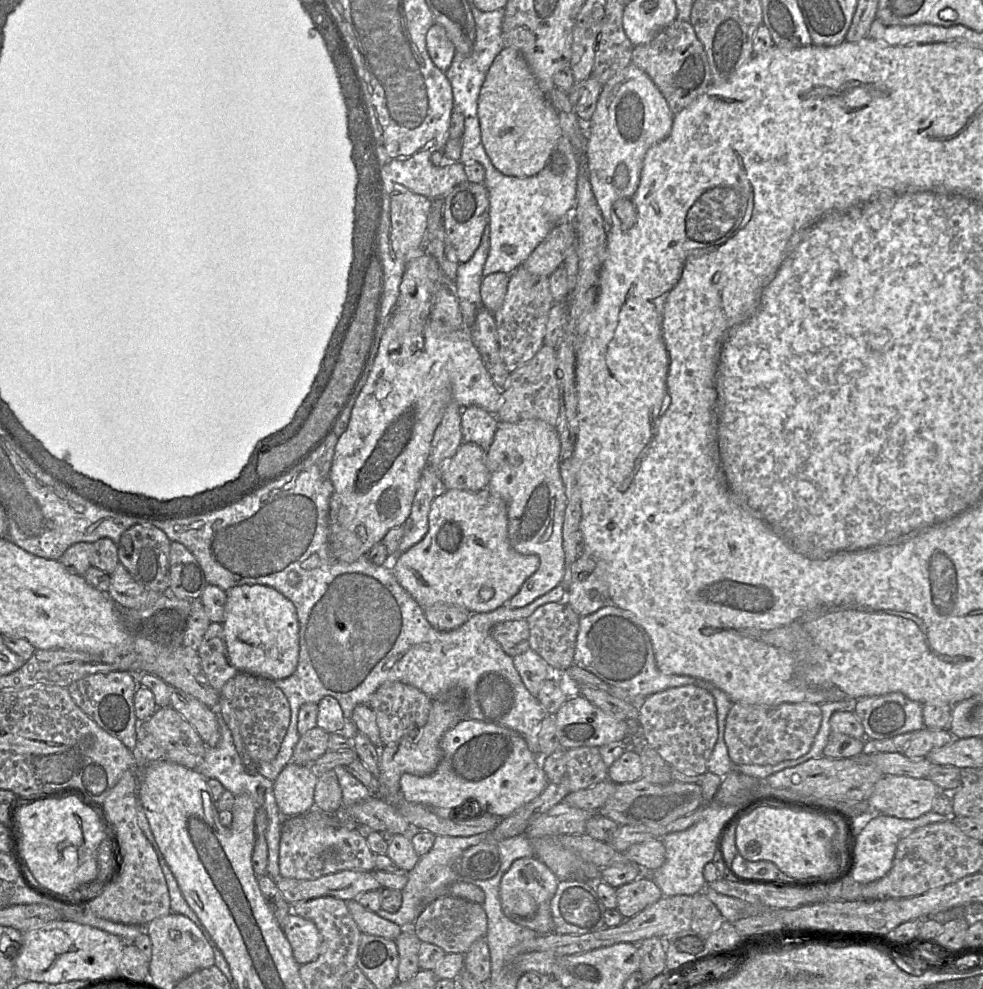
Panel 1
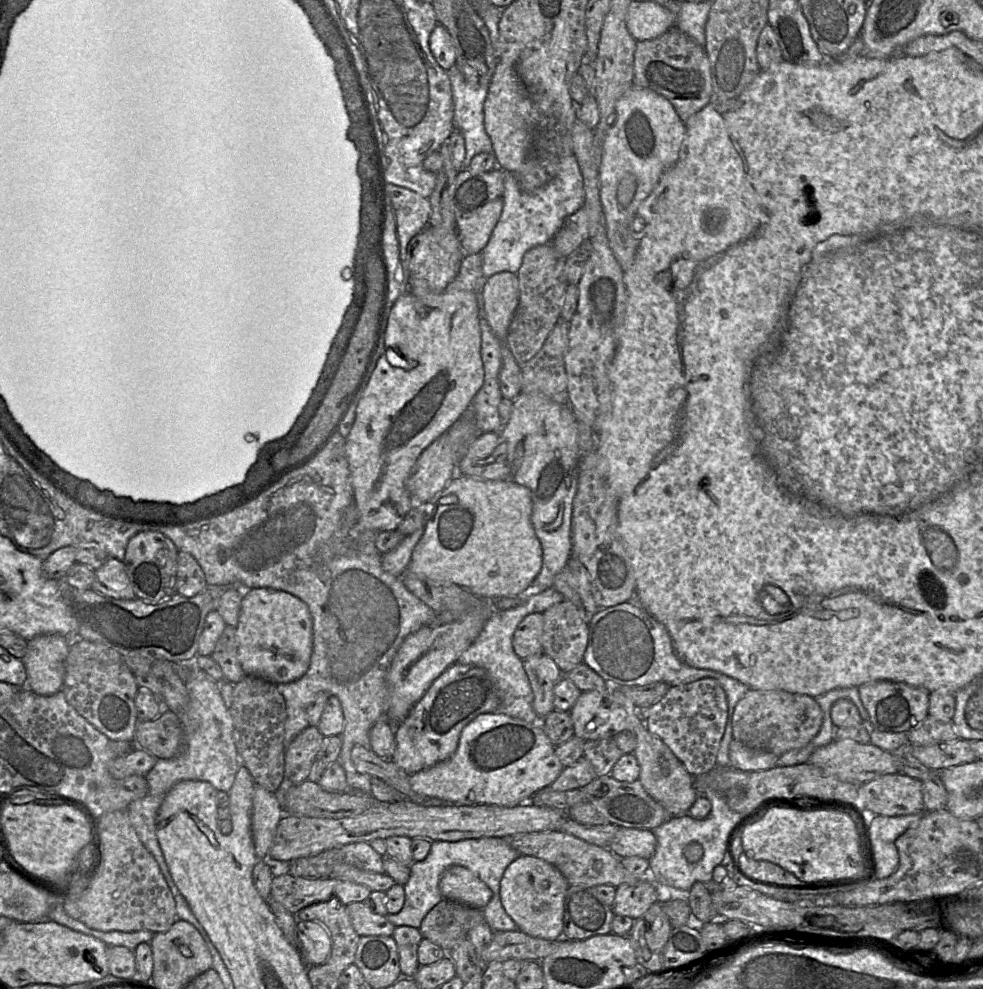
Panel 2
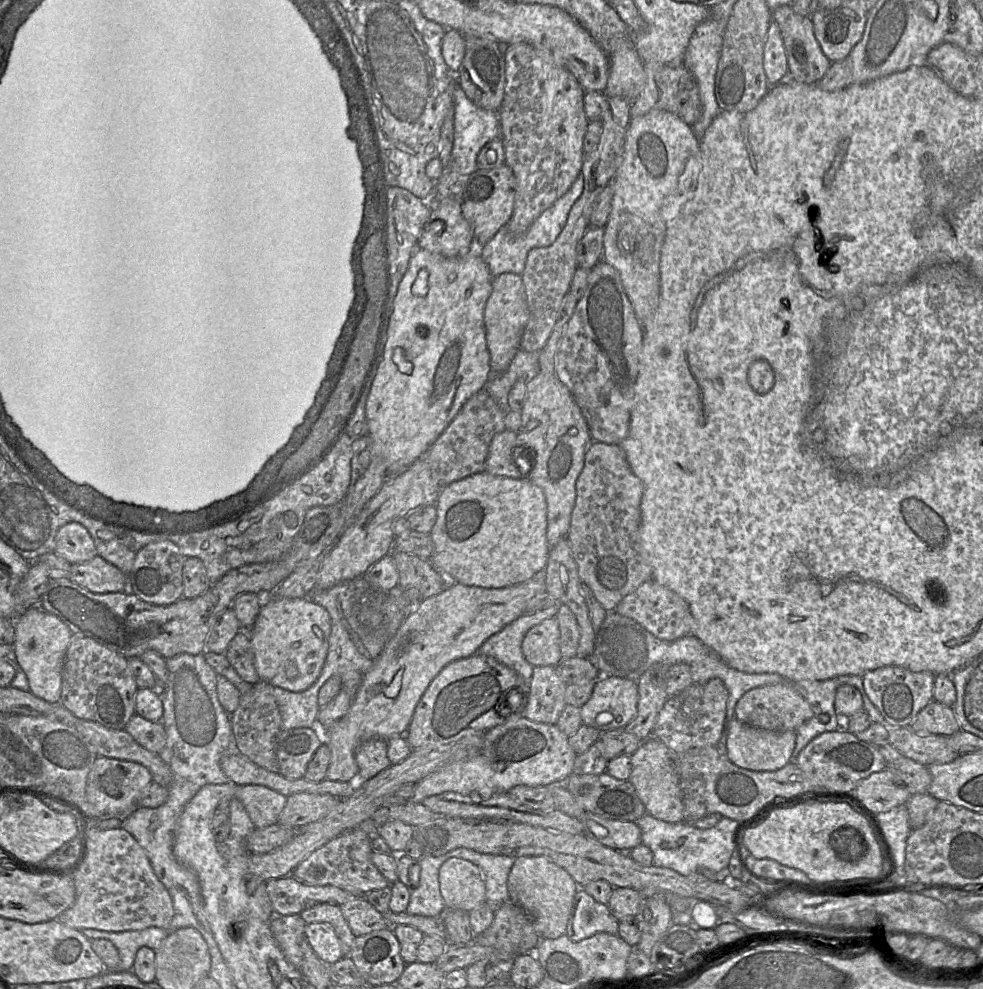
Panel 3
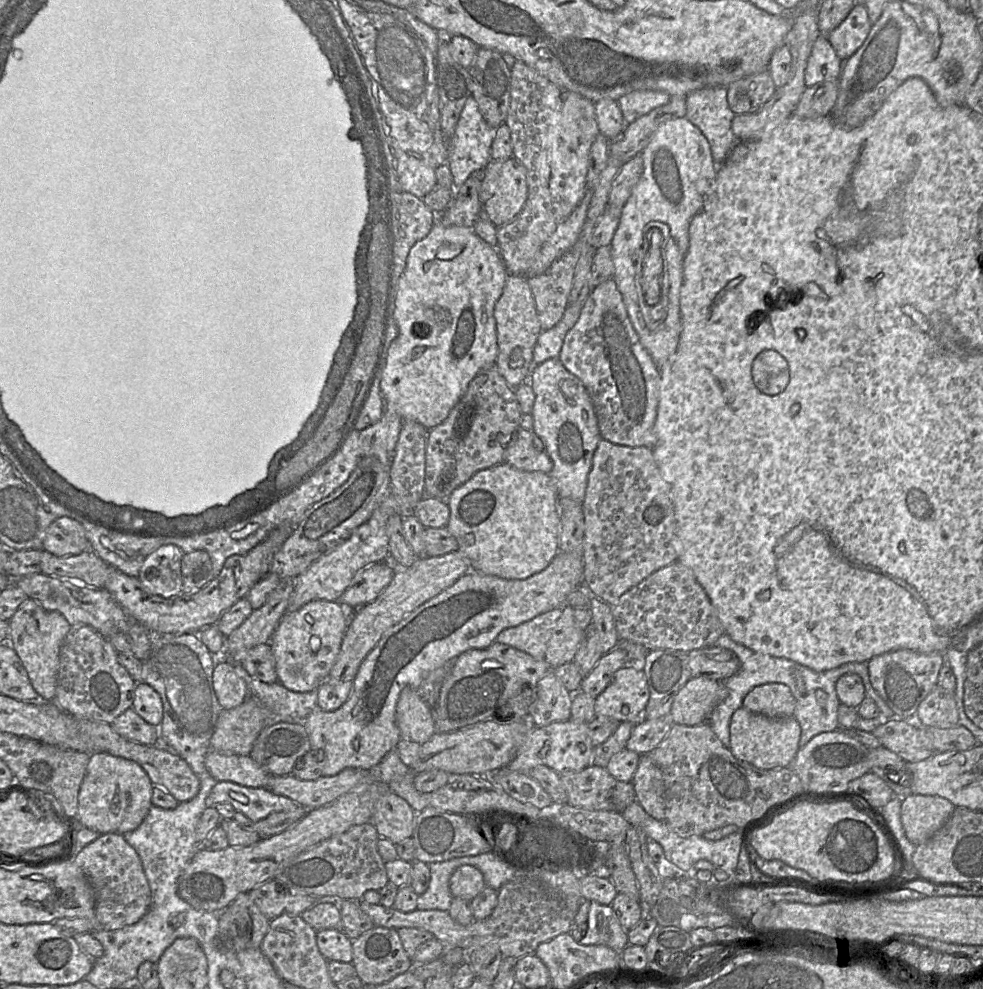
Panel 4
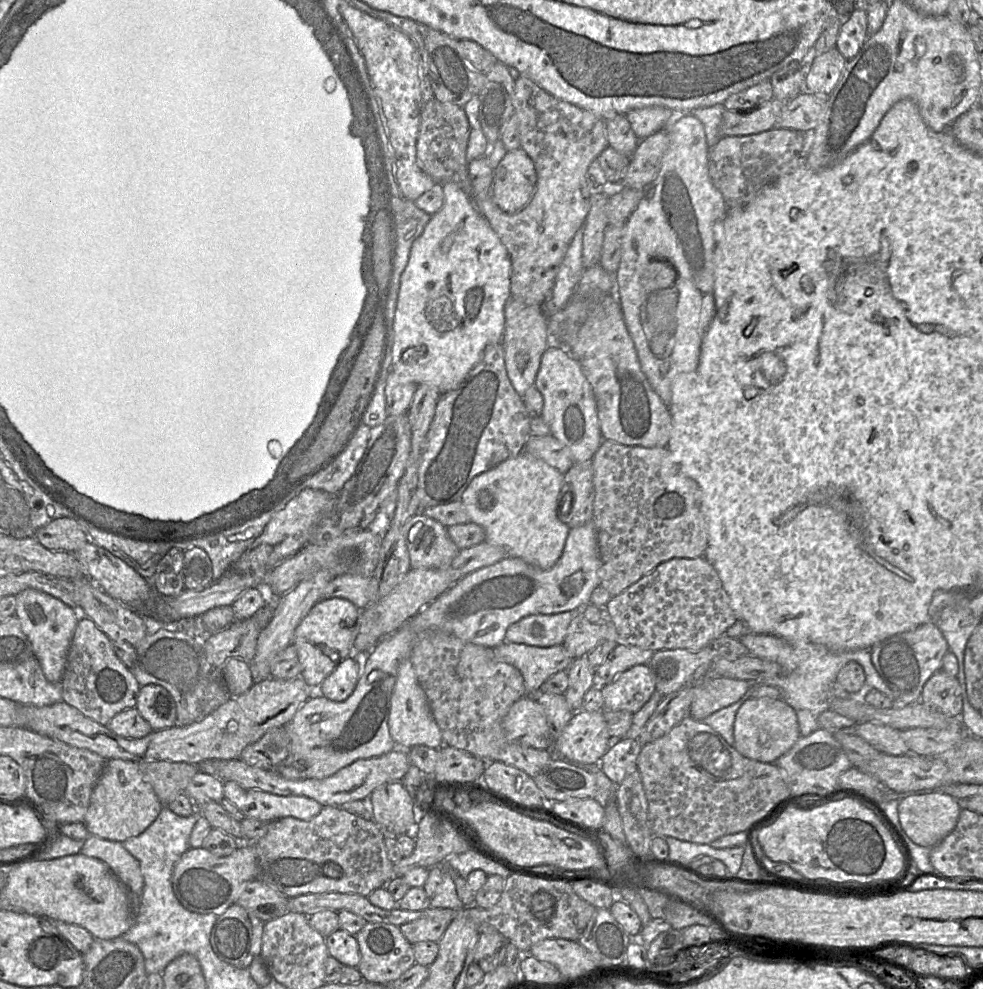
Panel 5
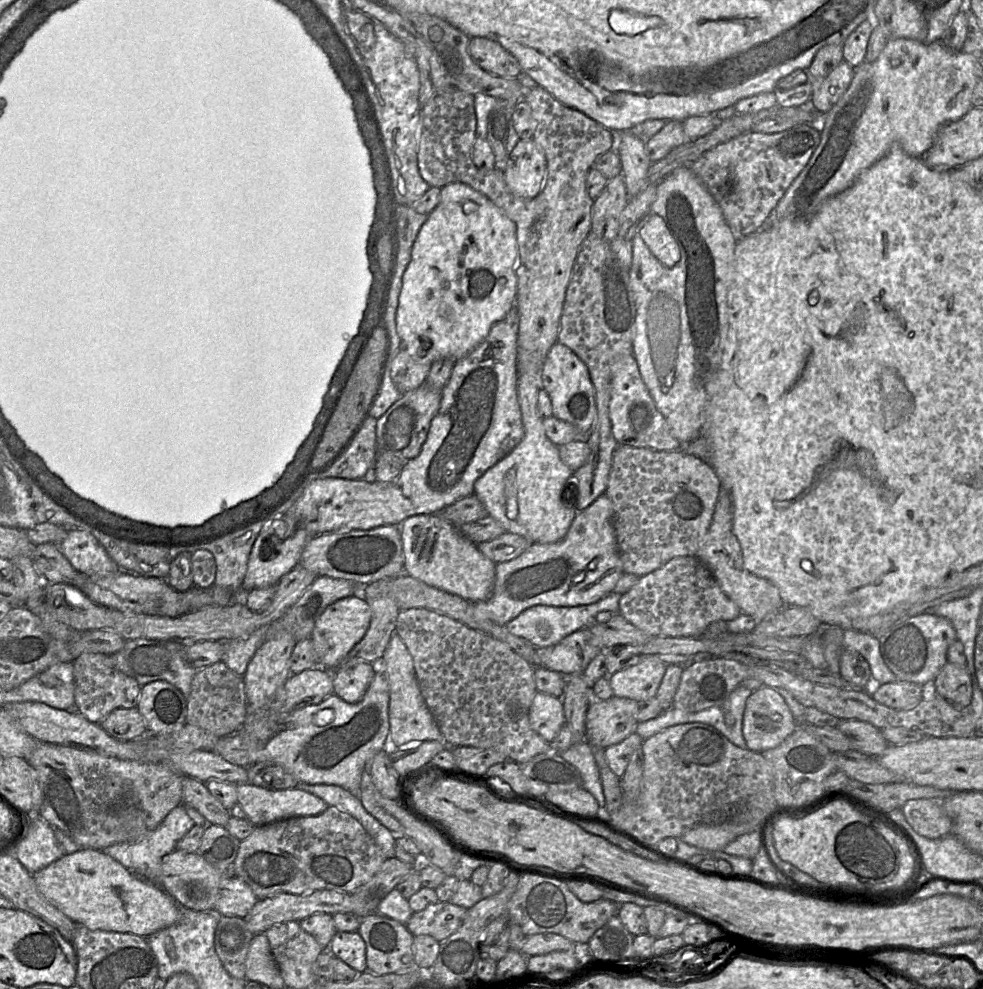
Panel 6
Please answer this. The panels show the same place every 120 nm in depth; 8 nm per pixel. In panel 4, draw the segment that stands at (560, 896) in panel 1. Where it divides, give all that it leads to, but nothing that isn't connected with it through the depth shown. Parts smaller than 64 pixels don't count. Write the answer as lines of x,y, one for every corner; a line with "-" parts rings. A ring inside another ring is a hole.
591,901
587,932
582,945
604,945
621,954
628,944
627,931
622,927
611,905

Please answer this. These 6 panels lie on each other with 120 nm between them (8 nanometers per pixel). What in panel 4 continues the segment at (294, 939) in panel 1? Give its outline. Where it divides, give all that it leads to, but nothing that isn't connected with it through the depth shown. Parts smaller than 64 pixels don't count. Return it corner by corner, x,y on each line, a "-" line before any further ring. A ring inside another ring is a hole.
342,930
317,931
316,943
327,961
352,963
352,940

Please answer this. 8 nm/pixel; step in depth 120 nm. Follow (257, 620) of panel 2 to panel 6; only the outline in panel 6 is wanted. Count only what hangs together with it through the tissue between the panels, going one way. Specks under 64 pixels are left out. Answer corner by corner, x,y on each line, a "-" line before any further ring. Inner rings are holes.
362,592
330,604
316,620
310,639
317,655
318,666
327,670
337,669
353,647
366,634
371,620
371,609

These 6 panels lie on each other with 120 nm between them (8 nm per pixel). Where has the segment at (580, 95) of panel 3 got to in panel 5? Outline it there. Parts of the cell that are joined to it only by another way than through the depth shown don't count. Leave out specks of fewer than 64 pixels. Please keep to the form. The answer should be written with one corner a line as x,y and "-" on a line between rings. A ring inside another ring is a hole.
520,75
515,80
514,114
519,119
520,148
534,163
536,189
531,201
519,212
506,213
488,198
471,199
506,247
511,259
511,297
527,305
541,306
549,297
560,264
575,233
583,226
590,210
586,174
591,162
609,146
605,120
592,112
551,95
531,79

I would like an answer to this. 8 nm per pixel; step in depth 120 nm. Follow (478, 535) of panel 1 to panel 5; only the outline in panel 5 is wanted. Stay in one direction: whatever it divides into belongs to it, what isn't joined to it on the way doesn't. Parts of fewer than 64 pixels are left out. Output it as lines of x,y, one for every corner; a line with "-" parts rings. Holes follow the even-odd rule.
521,452
474,477
460,500
465,506
469,521
485,530
485,541
503,547
507,557
521,558
530,565
546,570
551,568
562,554
570,531
560,505
563,480
564,475
556,468
542,459

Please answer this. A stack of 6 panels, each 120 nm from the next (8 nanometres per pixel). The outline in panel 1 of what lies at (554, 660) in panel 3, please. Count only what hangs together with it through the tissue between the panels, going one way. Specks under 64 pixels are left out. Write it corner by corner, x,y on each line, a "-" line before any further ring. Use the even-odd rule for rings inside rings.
527,619
497,623
492,627
491,634
512,658
530,649

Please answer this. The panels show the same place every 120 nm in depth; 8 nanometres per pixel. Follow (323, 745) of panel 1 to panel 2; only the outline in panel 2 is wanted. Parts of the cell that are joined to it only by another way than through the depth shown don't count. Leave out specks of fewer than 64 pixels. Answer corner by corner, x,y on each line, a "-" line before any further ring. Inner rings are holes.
309,726
300,732
287,747
284,776
290,784
301,784
308,780
323,738
317,726

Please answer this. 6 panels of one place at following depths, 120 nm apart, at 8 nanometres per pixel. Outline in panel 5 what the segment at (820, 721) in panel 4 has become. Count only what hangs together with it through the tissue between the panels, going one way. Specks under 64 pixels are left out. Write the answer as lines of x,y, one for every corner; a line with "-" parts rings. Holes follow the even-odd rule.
737,620
729,627
726,635
738,639
748,649
750,656
778,663
784,670
784,674
781,676
763,678
751,683
750,688
738,701
702,720
718,732
732,747
734,746
733,724
736,713
741,705
752,697
753,690
760,685
773,686
780,691
781,698
796,712
800,736
802,737
808,736
820,728
818,716
822,712
830,710
830,702
834,697
833,686
837,675
841,668
851,661
857,662
863,667
866,689
877,689
890,698
890,689
876,671
869,649
833,651
807,641
789,641
768,634
748,633
746,624
741,620

